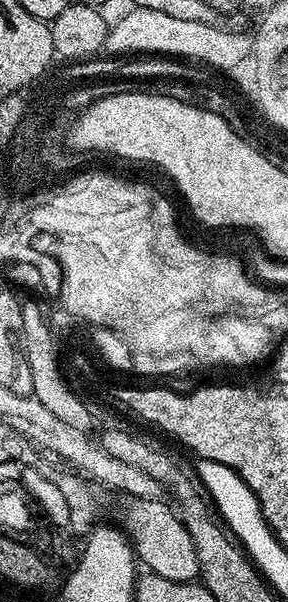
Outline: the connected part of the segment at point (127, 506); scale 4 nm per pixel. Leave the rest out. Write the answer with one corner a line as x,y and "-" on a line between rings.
124,497
119,506
118,525
133,547
133,553
150,573
165,576
165,580
193,582
199,578
199,565
193,548
193,540
185,528
183,519
163,500
143,500

